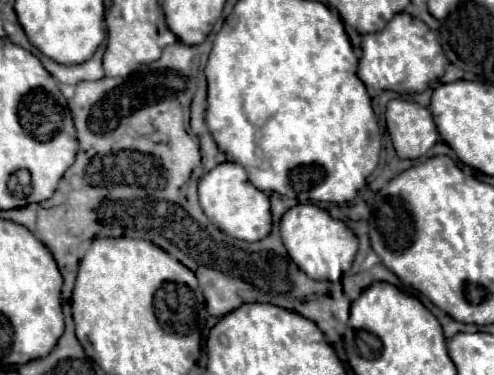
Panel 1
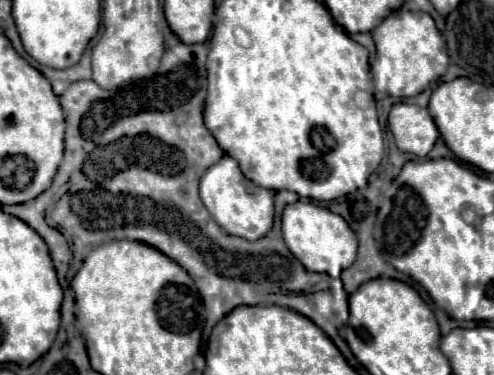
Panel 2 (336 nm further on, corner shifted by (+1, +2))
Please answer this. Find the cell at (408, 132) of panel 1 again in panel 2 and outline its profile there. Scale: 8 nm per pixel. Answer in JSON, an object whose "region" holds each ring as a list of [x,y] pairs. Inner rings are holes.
{"region":[[[394,104],[388,116],[388,126],[394,134],[396,146],[402,152],[410,152],[420,158],[432,150],[438,138],[438,128],[428,110],[416,104]]]}

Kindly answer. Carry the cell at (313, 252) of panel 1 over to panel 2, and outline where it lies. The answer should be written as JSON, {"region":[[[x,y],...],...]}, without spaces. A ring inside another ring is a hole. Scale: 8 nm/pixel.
{"region":[[[294,202],[284,208],[282,214],[282,234],[290,252],[304,264],[310,272],[326,272],[332,278],[340,278],[342,270],[354,264],[358,238],[346,220],[338,214],[332,214],[328,208],[316,206],[312,202]]]}

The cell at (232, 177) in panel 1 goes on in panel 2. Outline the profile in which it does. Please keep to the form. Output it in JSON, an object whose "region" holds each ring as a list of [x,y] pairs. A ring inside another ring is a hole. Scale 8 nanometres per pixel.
{"region":[[[224,156],[220,162],[210,166],[200,178],[202,184],[202,202],[208,208],[210,216],[232,236],[240,236],[246,240],[258,240],[266,236],[274,222],[274,192],[252,184],[240,172],[238,162],[230,156]]]}

